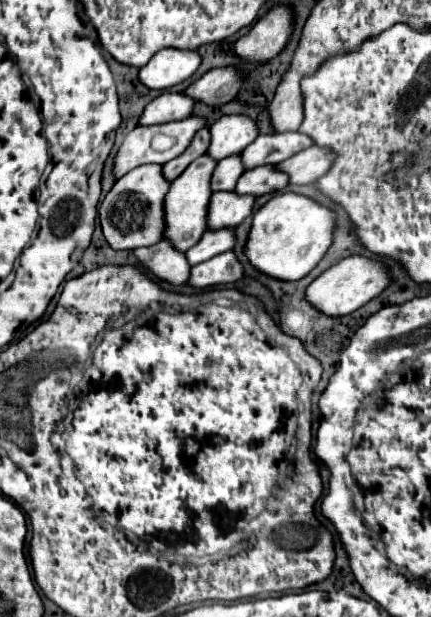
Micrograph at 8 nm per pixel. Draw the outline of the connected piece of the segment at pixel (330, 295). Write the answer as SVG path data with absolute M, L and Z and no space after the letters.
M352 255L342 259L334 267L326 269L320 277L316 277L306 289L306 301L322 315L342 317L342 315L354 313L356 309L366 305L370 299L378 297L388 285L390 285L390 275L384 263L366 259L362 255Z

